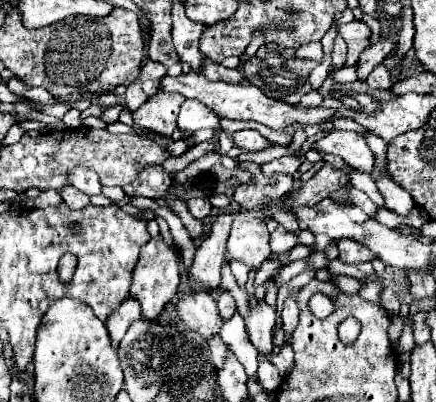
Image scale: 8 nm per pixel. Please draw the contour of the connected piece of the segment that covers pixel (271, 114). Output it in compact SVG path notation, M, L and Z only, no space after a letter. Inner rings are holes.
M190 71L188 75L180 75L180 77L164 77L162 79L162 89L164 91L172 91L172 93L180 93L184 97L190 99L198 99L202 103L206 103L210 109L214 109L220 117L226 119L252 119L258 121L274 131L282 131L292 123L304 123L304 125L312 125L318 121L324 121L330 117L330 111L322 109L322 107L304 107L304 109L296 109L294 105L288 105L284 101L278 99L270 99L266 97L258 87L254 85L230 85L230 83L222 83L222 81L208 81L204 75Z

